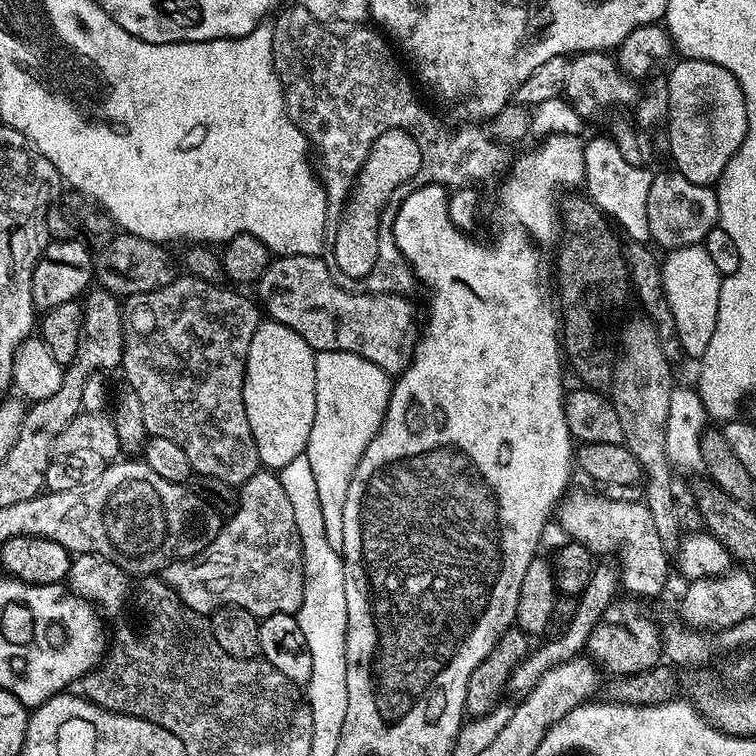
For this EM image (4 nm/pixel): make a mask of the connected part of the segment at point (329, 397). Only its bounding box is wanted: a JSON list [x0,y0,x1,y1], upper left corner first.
[306,352,393,549]

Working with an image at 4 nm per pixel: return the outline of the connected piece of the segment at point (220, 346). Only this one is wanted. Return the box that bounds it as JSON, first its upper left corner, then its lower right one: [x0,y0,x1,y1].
[122,274,262,486]

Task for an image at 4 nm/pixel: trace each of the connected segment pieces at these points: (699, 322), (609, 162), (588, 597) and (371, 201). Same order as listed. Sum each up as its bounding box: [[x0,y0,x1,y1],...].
[[660,243,722,357],[584,136,653,243],[507,567,618,701],[332,129,421,282]]

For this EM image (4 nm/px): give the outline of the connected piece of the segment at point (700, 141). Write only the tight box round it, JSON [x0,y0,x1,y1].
[666,57,749,185]

